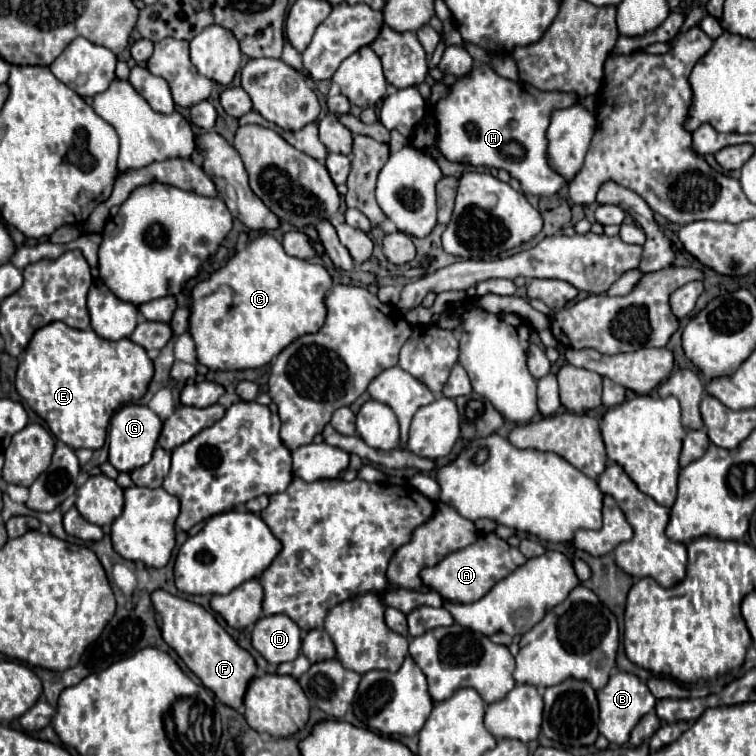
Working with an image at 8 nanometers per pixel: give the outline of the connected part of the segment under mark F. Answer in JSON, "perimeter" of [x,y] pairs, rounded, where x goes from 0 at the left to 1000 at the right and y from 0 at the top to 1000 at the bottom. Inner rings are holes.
{"perimeter":[[[218,779],[202,782],[200,795],[205,811],[213,816],[210,832],[218,851],[234,861],[242,877],[266,898],[271,909],[276,909],[287,919],[290,927],[308,938],[316,938],[321,930],[327,901],[332,901],[340,888],[337,872],[321,856],[316,856],[313,848],[266,800],[231,790]]]}

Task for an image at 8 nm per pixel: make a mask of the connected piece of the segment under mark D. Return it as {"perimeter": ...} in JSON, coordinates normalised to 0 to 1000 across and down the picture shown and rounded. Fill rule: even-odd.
{"perimeter":[[[380,813],[345,816],[332,837],[335,856],[361,880],[393,872],[398,861],[398,832]]]}

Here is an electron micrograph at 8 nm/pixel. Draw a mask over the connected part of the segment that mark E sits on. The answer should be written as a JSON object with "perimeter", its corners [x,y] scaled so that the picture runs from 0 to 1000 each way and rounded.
{"perimeter":[[[70,425],[46,438],[28,470],[20,515],[78,583],[97,594],[134,594],[152,541],[184,530],[200,499],[202,480],[187,456],[171,448],[142,451],[123,435],[102,438],[81,425]]]}

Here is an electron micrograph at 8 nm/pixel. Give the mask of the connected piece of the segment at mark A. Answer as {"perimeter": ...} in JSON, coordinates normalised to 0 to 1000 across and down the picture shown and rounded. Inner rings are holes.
{"perimeter":[[[644,705],[644,708],[636,708],[631,718],[589,734],[578,747],[557,753],[554,761],[557,761],[560,774],[578,782],[589,795],[626,798],[636,792],[657,769],[671,763],[694,742],[697,742],[694,734],[689,734],[684,724],[676,724],[671,716],[665,716],[655,705]]]}

